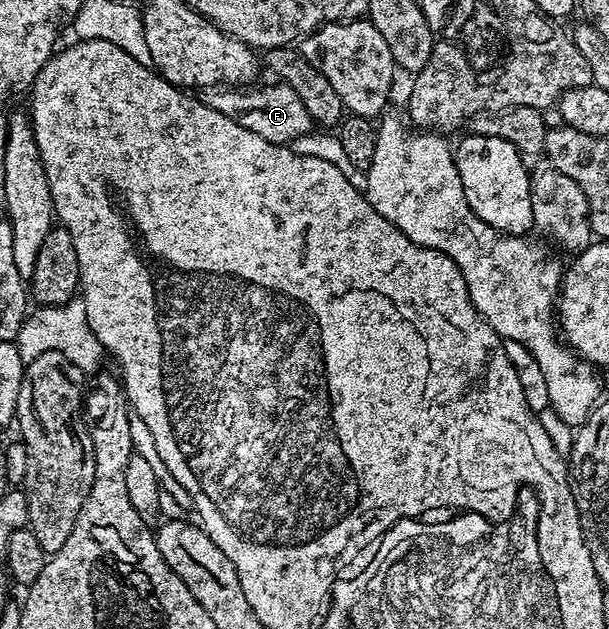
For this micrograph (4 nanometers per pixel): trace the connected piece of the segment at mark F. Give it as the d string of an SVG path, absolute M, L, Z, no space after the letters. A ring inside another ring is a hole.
M283 81L271 82L267 87L203 87L200 98L204 105L216 109L216 113L224 113L224 117L237 119L240 125L244 125L244 129L252 129L252 133L264 137L264 141L289 145L292 140L311 134L316 127L315 121L304 107L304 102L296 90Z

